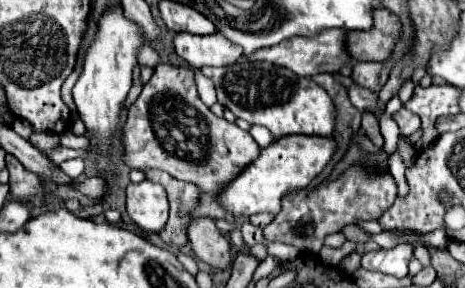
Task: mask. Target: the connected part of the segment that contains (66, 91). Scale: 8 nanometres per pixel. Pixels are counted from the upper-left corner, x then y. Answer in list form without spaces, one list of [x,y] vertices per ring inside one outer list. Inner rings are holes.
[[[73,71],[73,73],[71,73],[71,77],[69,77],[69,79],[67,79],[65,83],[63,83],[62,88],[61,88],[61,97],[63,101],[67,103],[67,106],[69,107],[71,111],[76,110],[76,106],[72,97],[72,89],[77,79],[79,79],[79,71]]]

